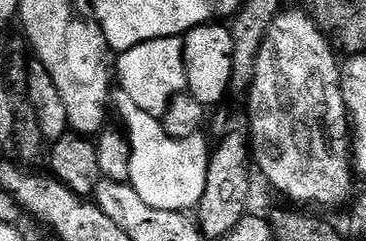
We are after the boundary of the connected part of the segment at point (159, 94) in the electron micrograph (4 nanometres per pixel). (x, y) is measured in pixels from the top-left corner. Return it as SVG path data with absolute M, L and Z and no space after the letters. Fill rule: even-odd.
M180 36L143 42L131 50L122 52L118 59L115 73L120 90L132 97L139 109L155 118L160 118L167 111L172 98L182 94L187 88L184 45Z

